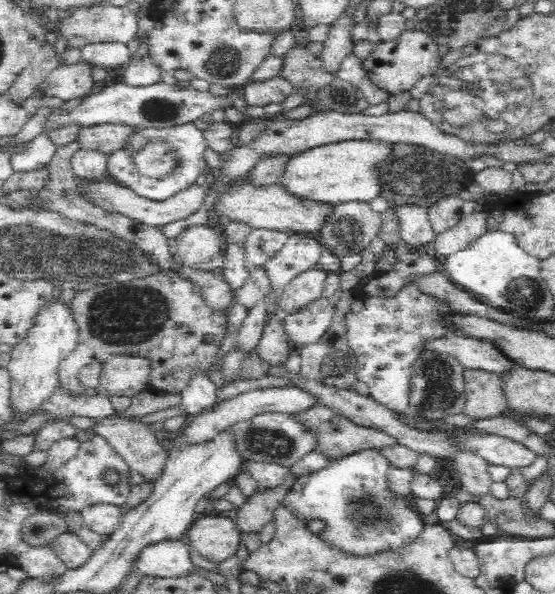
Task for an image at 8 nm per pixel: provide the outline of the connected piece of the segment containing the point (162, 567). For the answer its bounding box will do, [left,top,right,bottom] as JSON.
[135,540,198,578]

